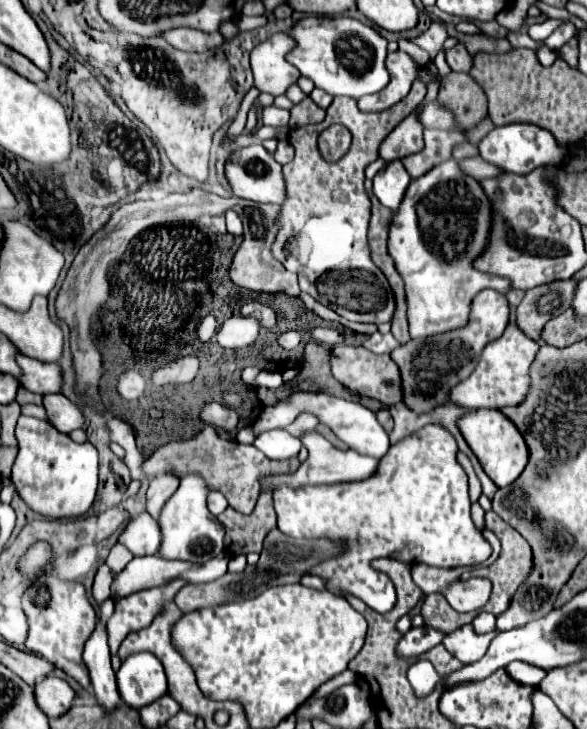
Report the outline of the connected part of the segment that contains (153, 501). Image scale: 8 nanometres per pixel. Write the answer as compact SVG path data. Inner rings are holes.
M168 472L164 476L156 476L152 482L150 482L150 488L148 488L148 502L146 502L146 510L148 514L156 520L162 506L166 504L166 500L176 492L178 488L178 482L176 476L168 476Z

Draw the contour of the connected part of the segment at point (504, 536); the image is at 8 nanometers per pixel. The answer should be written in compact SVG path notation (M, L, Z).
M492 510L486 512L486 528L492 530L492 532L498 536L498 540L500 540L500 544L502 544L500 556L496 558L494 564L468 570L468 572L464 572L460 578L466 580L466 578L470 578L470 576L484 576L484 578L490 578L490 576L492 576L492 598L490 598L488 604L486 604L481 611L500 614L500 612L504 612L504 610L508 608L508 604L510 604L510 600L512 600L516 588L524 582L524 578L526 578L528 572L532 570L532 564L528 562L528 554L526 554L526 570L522 570L522 552L524 552L524 548L528 550L528 542L526 542L516 530L512 530L512 528L510 528L496 512L492 512Z

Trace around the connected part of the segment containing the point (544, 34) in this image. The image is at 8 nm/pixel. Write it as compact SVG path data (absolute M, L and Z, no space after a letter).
M550 18L550 20L542 22L542 24L530 24L530 26L528 26L528 36L530 36L532 40L536 40L536 42L544 42L544 40L550 36L550 32L560 26L560 22L562 22L562 20L552 20L552 18Z

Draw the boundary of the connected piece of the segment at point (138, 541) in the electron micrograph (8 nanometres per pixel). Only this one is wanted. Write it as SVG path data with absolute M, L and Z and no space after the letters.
M132 518L124 532L118 536L118 542L124 544L134 556L156 554L160 548L160 528L138 528Z

